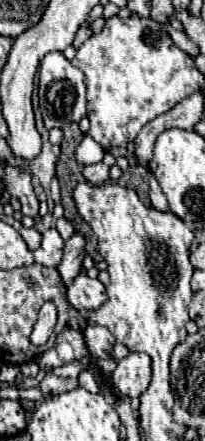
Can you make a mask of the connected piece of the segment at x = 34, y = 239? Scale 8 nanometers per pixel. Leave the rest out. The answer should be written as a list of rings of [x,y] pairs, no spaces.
[[[16,227],[18,233],[22,235],[22,239],[28,243],[28,249],[34,251],[36,247],[40,247],[40,231],[36,227],[32,229],[26,229],[26,227]]]

